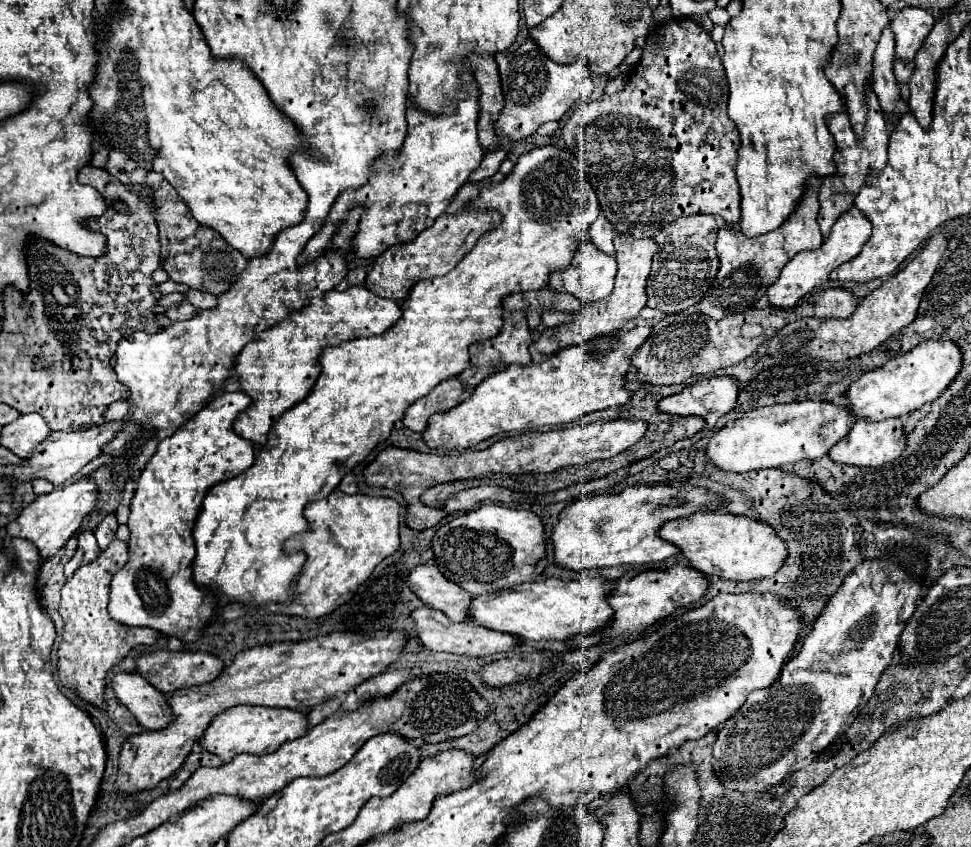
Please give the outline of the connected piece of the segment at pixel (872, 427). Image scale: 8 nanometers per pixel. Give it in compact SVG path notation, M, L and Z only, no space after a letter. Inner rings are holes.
M887 418L881 422L857 420L855 426L849 430L849 434L829 450L829 456L833 462L839 462L839 464L883 466L883 464L899 458L905 446L907 446L907 440L905 440L905 432L903 432L903 422L899 418Z

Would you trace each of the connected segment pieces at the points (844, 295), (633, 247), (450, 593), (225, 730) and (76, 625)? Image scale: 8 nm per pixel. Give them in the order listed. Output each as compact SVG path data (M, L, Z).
M823 290L823 318L849 318L855 312L853 300L853 294L847 290Z
M617 234L615 236L615 258L617 258L617 276L615 276L615 288L611 292L609 298L601 300L601 302L593 302L593 304L585 304L577 314L573 314L571 322L561 324L557 328L545 330L537 342L531 344L529 354L533 358L533 362L545 360L545 356L551 356L555 352L559 352L559 348L571 348L573 344L583 344L595 336L605 336L605 334L613 334L615 330L621 330L623 326L627 326L631 320L635 320L639 316L639 312L645 308L647 304L647 294L645 294L645 280L649 276L651 270L651 260L657 252L657 244L653 238L641 238L635 240L629 234Z
M435 564L417 566L409 574L409 588L423 600L423 604L441 610L453 622L469 620L469 604L473 596L457 586L455 582L447 580Z
M233 706L211 722L211 726L201 736L199 744L217 754L223 762L231 762L237 754L271 754L283 742L295 740L309 730L307 716L299 710L283 710L283 708L265 708L265 706Z
M113 540L107 550L99 554L91 564L81 566L73 578L69 578L61 590L59 614L65 622L65 632L59 644L59 678L65 688L75 690L77 698L107 710L105 704L105 680L107 674L135 648L135 646L151 646L157 642L157 634L151 628L127 628L109 618L107 602L109 602L109 584L111 578L123 564L127 564L129 552L127 542Z

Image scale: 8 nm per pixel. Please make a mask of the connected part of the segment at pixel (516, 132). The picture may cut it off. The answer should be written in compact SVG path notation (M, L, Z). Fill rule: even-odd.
M527 40L511 52L501 52L495 56L497 70L501 76L501 88L505 96L505 108L495 124L497 136L509 136L511 142L519 142L531 136L541 124L549 120L561 120L561 116L583 98L593 92L593 80L589 74L589 62L579 58L573 64L561 66L549 60L535 42Z

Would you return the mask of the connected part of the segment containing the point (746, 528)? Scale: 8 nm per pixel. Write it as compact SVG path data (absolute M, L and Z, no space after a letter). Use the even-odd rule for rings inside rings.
M697 512L695 516L667 522L659 530L659 536L677 544L693 568L707 576L725 580L755 580L773 576L787 558L787 542L783 542L769 524L747 516Z

